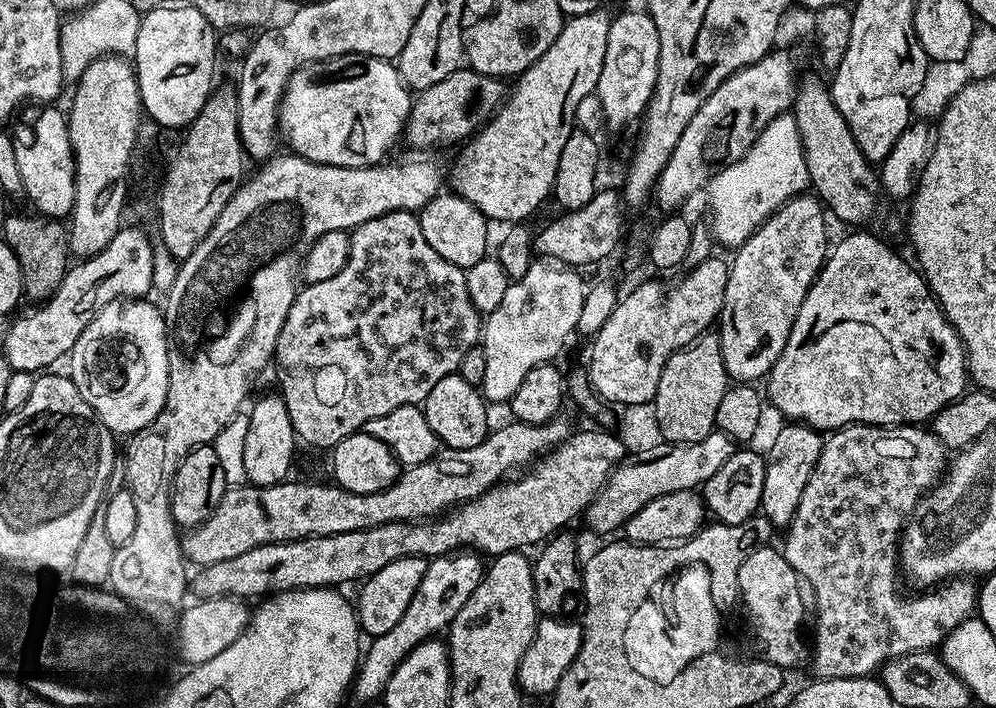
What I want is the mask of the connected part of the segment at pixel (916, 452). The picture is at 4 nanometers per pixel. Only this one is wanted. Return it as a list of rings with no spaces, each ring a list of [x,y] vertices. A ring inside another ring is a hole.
[[[847,424],[845,428],[835,429],[825,439],[824,449],[810,474],[810,482],[806,482],[806,490],[802,490],[802,498],[798,498],[798,510],[791,523],[788,524],[784,535],[782,551],[786,562],[799,574],[805,585],[812,587],[812,596],[816,599],[816,633],[810,636],[810,664],[819,679],[830,678],[858,678],[872,676],[883,669],[889,660],[896,660],[900,656],[910,655],[912,652],[927,652],[936,650],[943,645],[944,639],[958,627],[963,620],[969,619],[978,608],[978,584],[972,578],[949,578],[933,587],[924,590],[921,596],[907,596],[900,589],[902,573],[898,567],[898,545],[900,537],[910,517],[921,507],[922,501],[937,484],[940,483],[946,471],[946,449],[943,442],[933,432],[924,426],[898,424],[885,426],[883,424]]]

